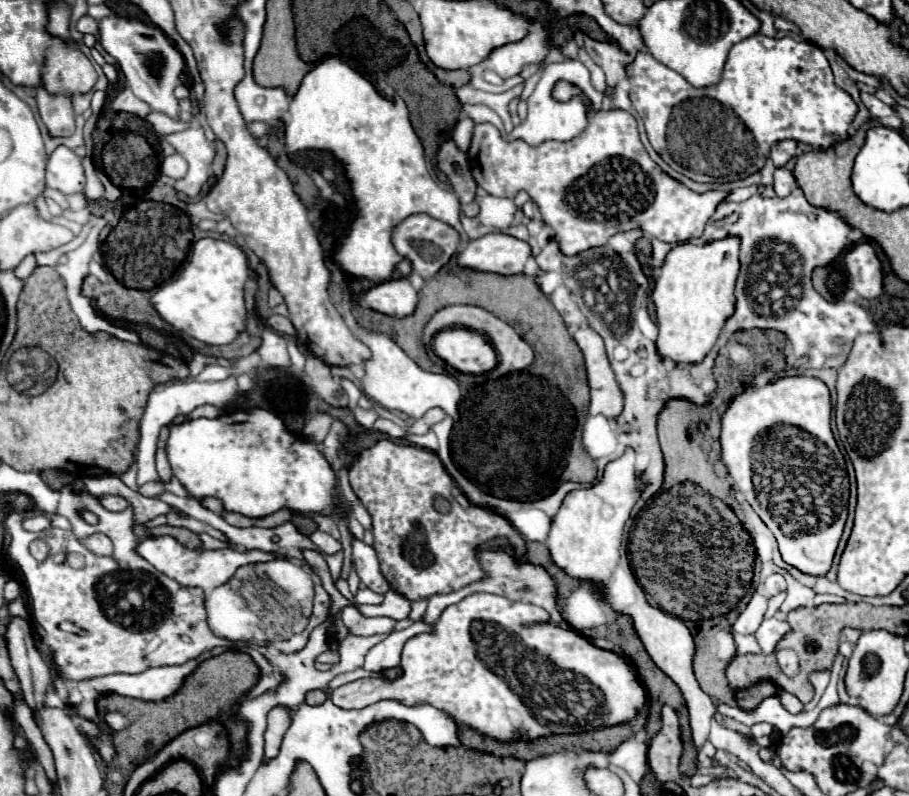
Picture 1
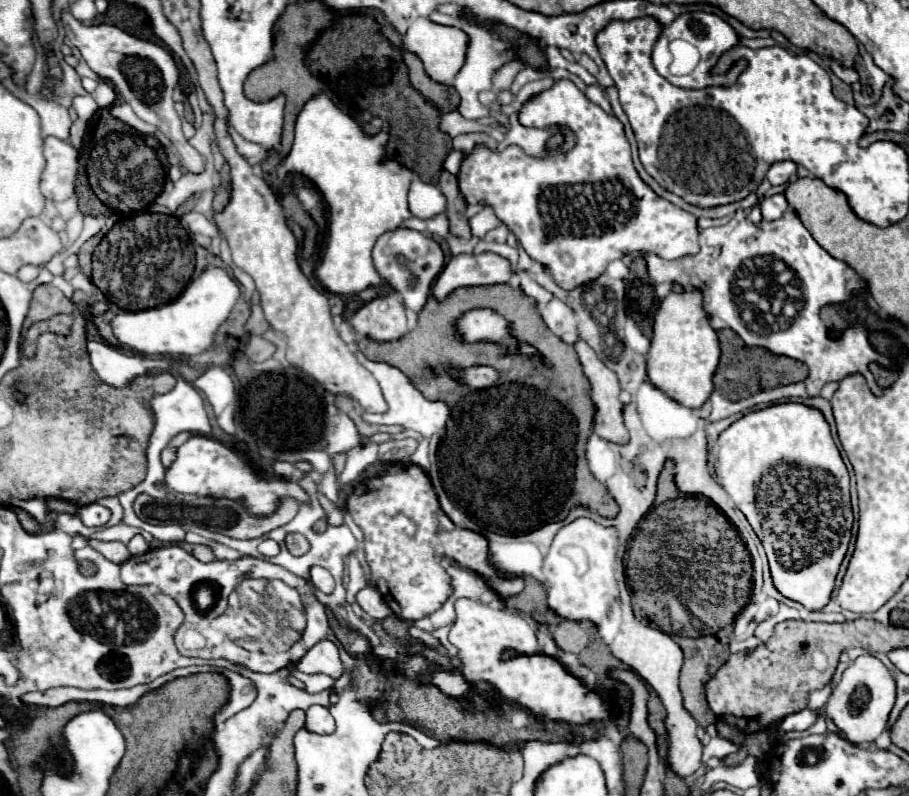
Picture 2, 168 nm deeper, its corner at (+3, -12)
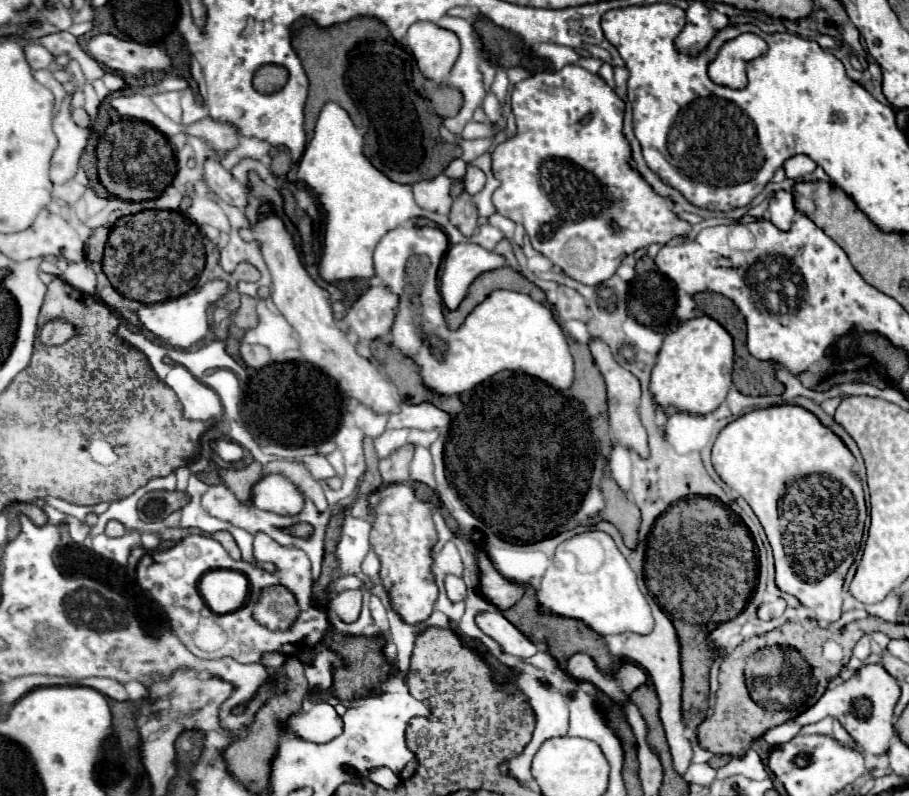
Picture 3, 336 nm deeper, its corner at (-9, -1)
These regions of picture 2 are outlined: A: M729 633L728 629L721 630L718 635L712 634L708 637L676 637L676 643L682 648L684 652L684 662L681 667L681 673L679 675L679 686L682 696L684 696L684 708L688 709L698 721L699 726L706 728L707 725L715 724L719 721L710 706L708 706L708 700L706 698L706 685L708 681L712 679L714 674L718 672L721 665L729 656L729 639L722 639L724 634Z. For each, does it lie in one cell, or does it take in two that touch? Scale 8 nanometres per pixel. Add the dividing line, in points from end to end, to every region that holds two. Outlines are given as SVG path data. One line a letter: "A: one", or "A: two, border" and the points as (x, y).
A: one

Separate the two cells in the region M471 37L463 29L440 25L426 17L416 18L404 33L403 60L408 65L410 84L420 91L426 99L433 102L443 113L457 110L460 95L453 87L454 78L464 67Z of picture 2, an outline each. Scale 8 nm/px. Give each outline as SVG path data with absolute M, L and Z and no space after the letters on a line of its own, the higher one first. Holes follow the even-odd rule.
M426 17L416 18L404 33L402 48L418 55L424 64L425 71L433 81L453 86L454 78L464 67L467 60L467 49L471 37L463 29L449 25L440 25Z
M405 48L402 50L403 60L409 69L410 84L414 86L414 89L420 91L426 99L437 105L443 113L457 110L461 100L456 88L433 81L426 73L424 64L418 55Z

